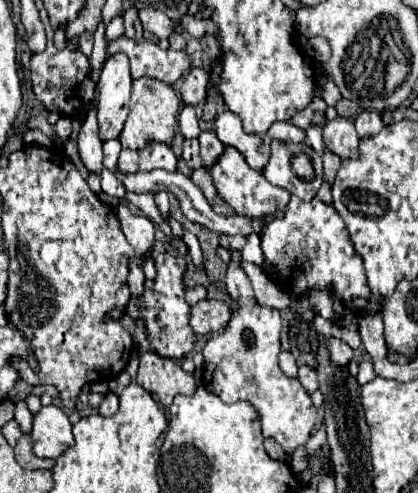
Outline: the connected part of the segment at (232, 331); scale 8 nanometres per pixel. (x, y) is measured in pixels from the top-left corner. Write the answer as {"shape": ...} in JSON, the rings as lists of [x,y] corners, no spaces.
{"shape":[[[232,252],[232,262],[226,274],[228,294],[234,302],[232,318],[226,330],[210,338],[202,350],[204,354],[204,388],[220,396],[222,402],[244,400],[252,404],[258,412],[262,424],[262,436],[274,438],[286,454],[292,454],[296,448],[304,446],[310,440],[316,408],[310,402],[310,396],[300,386],[296,378],[288,378],[278,368],[280,354],[280,330],[282,318],[278,310],[264,308],[256,302],[252,284],[244,270],[238,268],[240,252]]]}

